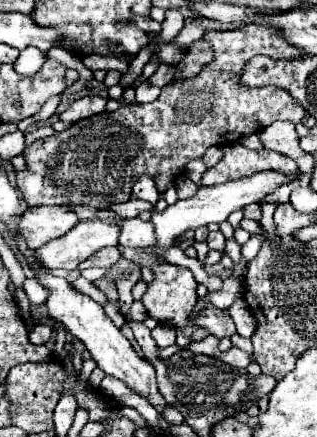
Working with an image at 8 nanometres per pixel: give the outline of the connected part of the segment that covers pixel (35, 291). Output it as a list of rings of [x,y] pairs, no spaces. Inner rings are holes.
[[[26,277],[22,287],[24,287],[24,293],[26,293],[28,299],[30,299],[30,307],[32,307],[32,309],[44,305],[44,301],[46,301],[46,297],[48,297],[48,291],[46,291],[34,277]]]

